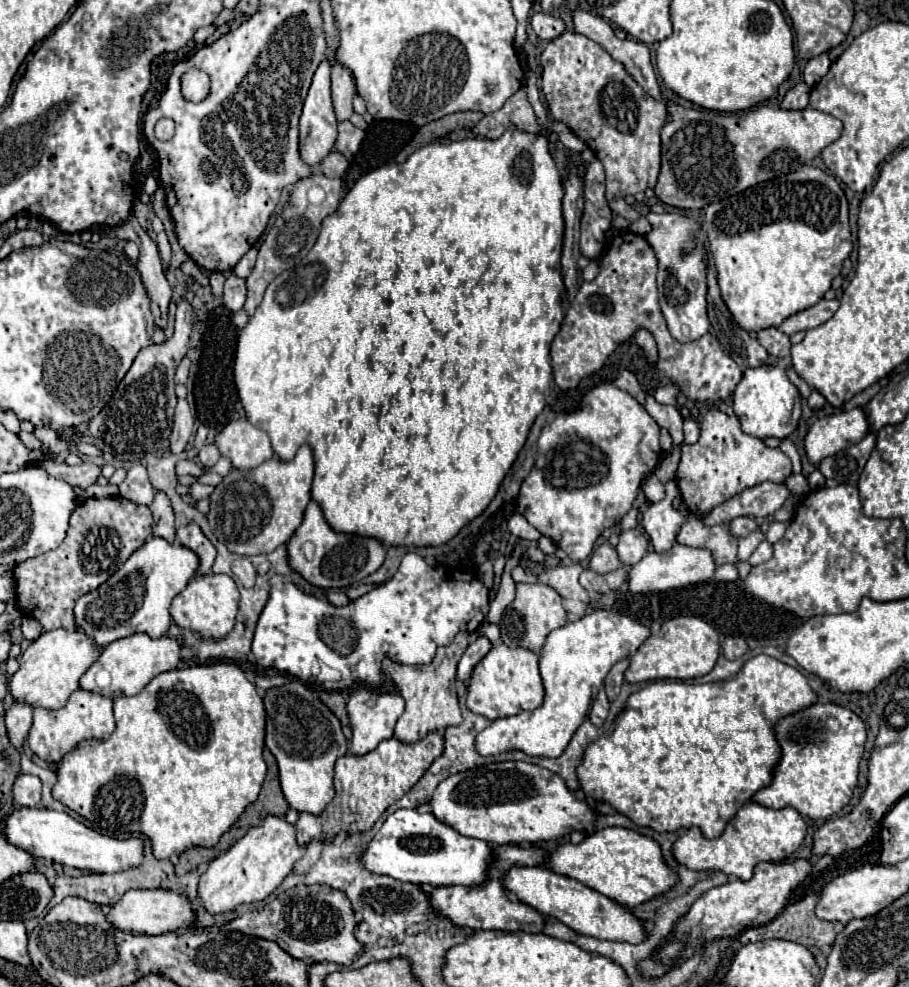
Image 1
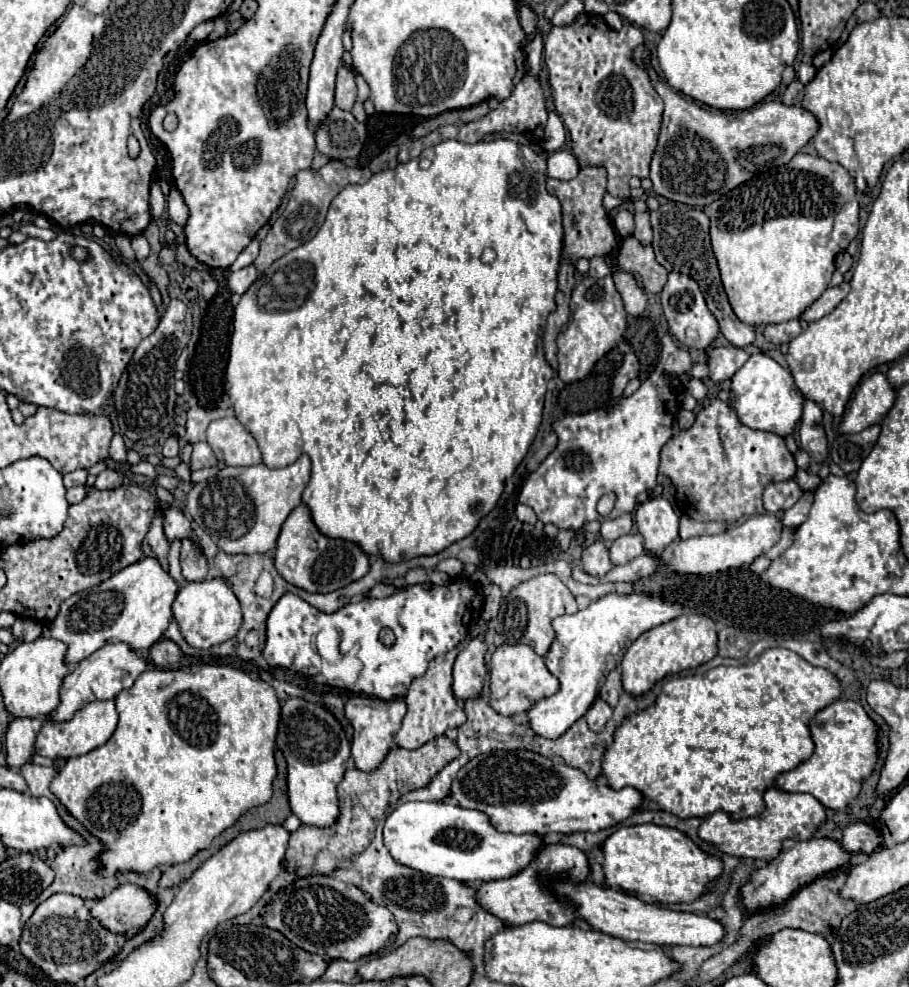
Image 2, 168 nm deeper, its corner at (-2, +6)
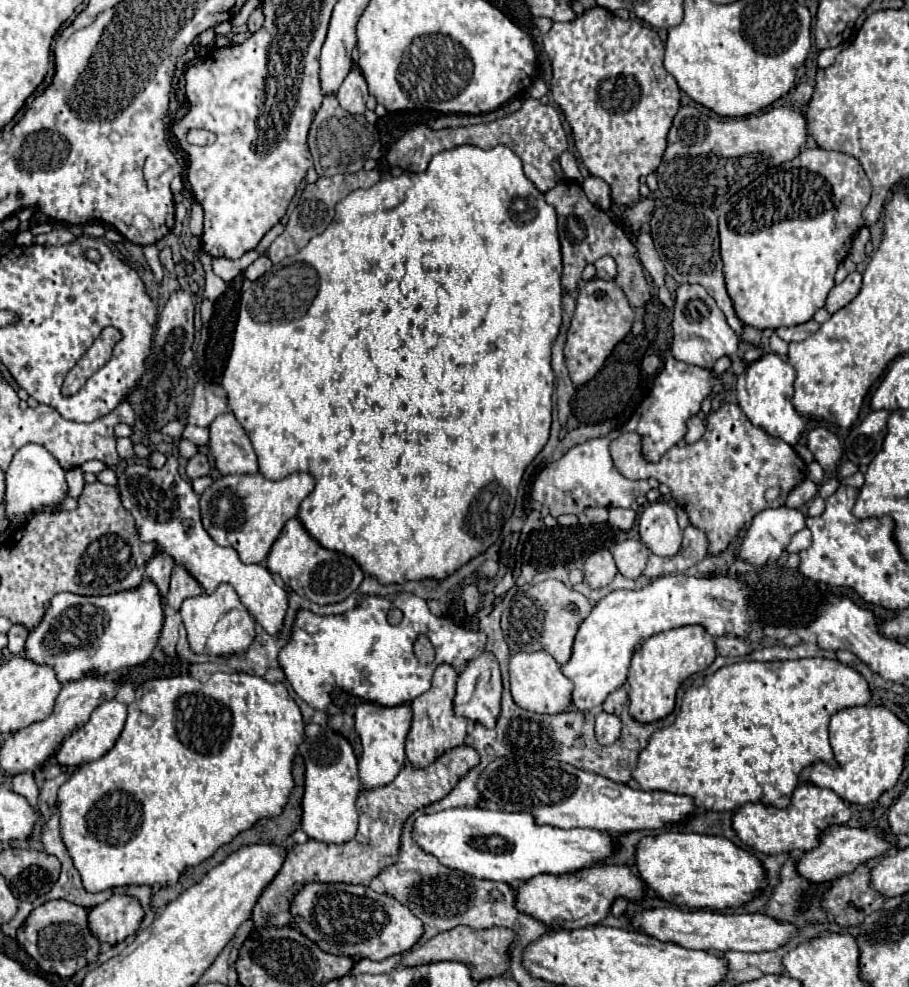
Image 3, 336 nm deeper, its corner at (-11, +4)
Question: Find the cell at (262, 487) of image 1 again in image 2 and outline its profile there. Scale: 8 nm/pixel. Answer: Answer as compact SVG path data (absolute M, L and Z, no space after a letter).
M302 454L294 464L284 468L268 468L264 464L248 466L248 468L222 468L216 476L198 482L190 488L186 494L186 510L192 516L192 520L198 524L200 530L204 530L220 550L226 554L264 554L268 550L274 550L280 528L286 520L286 516L302 502L302 492L310 480L310 458Z

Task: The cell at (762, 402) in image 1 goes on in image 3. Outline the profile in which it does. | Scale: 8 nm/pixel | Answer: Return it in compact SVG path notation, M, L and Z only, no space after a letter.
M765 354L757 362L747 366L747 378L745 372L737 382L737 400L745 416L751 420L753 426L763 428L767 434L773 434L781 438L783 442L795 446L799 442L801 432L807 426L807 416L799 414L793 406L793 382L795 382L795 368L781 360L777 354Z

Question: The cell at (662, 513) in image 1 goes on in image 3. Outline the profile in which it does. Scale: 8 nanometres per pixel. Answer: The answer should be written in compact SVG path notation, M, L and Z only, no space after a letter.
M667 502L647 504L639 516L641 542L657 556L675 556L683 530L677 524L677 514Z

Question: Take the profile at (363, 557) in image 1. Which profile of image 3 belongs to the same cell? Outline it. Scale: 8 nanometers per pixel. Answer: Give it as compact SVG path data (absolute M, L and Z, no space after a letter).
M291 518L283 526L281 536L277 538L277 542L273 544L269 552L267 568L279 574L291 590L295 590L297 594L317 604L335 604L335 602L345 600L351 592L355 592L361 586L365 578L365 572L351 556L341 554L341 552L331 552L323 548L319 542L315 542L307 534L299 518Z

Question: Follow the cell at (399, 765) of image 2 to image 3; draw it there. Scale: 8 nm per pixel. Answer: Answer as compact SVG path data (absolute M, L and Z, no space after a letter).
M457 746L451 748L447 752L443 752L433 764L429 764L427 768L415 768L411 762L405 762L405 766L399 770L399 774L395 776L393 782L389 782L387 786L381 788L373 788L373 790L361 790L357 796L357 812L359 812L359 830L355 834L353 840L345 842L345 844L325 844L319 840L307 840L305 844L295 844L285 858L285 864L281 868L281 872L275 876L275 880L265 888L265 892L261 894L255 910L253 910L253 920L257 928L265 928L265 926L287 926L291 922L291 914L289 914L289 902L293 900L293 896L301 890L301 886L305 886L307 882L345 882L345 884L363 884L367 886L369 880L373 876L377 876L385 866L391 866L397 860L397 846L399 846L399 832L401 826L405 822L405 818L431 804L441 800L445 794L449 794L449 790L457 784L457 778L461 778L469 768L473 768L475 764L479 764L479 754L471 748L471 746Z

